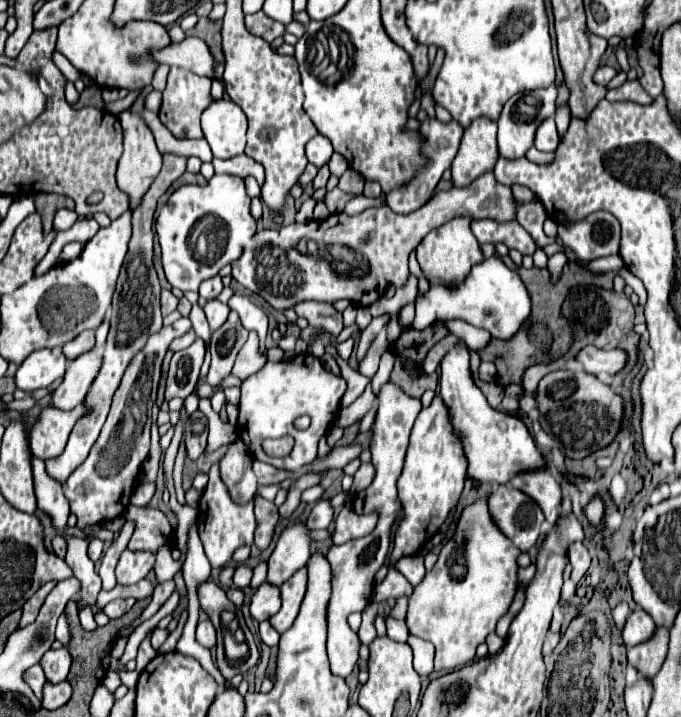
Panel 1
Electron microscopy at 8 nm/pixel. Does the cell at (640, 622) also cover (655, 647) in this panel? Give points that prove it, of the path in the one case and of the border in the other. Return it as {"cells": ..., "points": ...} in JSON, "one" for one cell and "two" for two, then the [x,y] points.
{"cells":"two","points":[[627,649],[633,648],[638,644],[645,644],[646,642],[648,642],[650,638],[654,637],[657,627]]}

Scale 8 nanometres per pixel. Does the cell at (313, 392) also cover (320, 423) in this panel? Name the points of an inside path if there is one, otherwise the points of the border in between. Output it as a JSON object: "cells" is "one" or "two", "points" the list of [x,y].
{"cells":"one","points":[[322,404]]}

